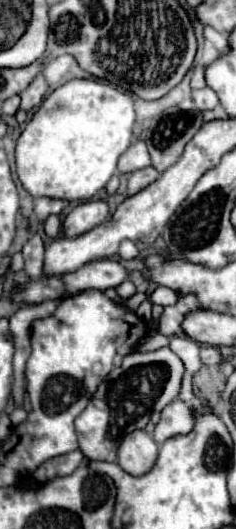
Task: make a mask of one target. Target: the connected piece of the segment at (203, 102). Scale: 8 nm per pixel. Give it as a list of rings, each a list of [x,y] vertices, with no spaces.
[[[204,87],[204,89],[194,89],[192,91],[192,97],[194,97],[194,103],[200,111],[206,111],[206,109],[214,109],[218,105],[218,95],[210,89],[210,87]]]

